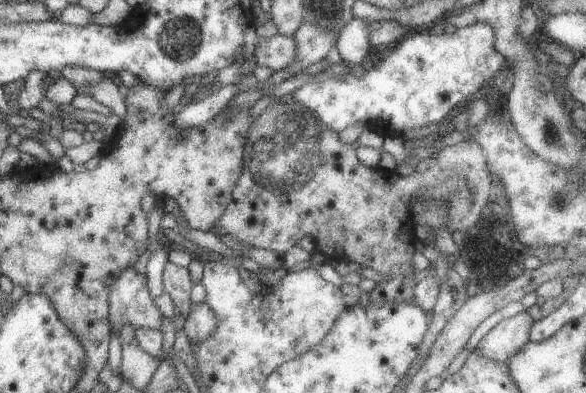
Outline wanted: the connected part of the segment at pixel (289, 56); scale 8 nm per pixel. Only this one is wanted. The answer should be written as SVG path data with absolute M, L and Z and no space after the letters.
M276 33L270 38L260 38L256 44L253 56L257 66L265 66L277 71L286 68L296 58L296 44L291 36Z

